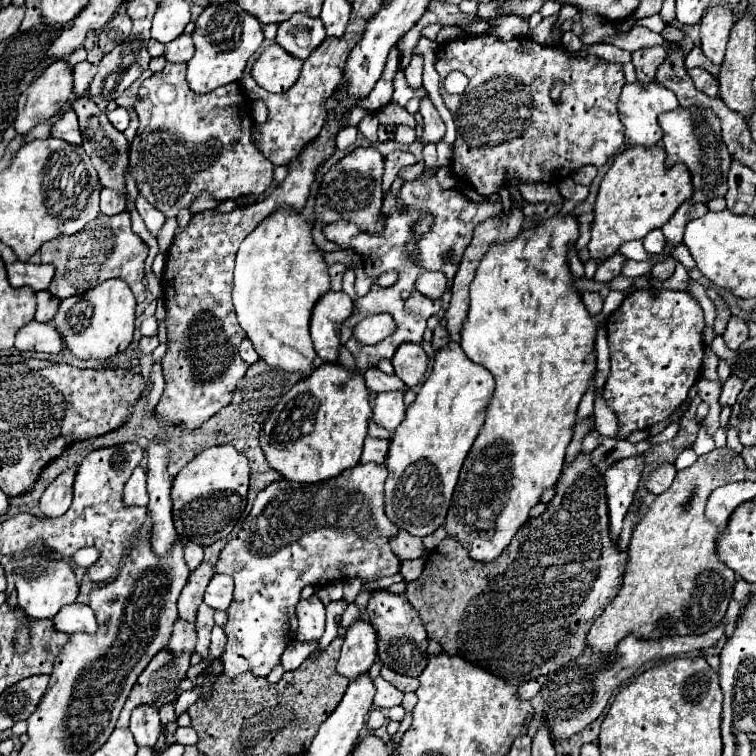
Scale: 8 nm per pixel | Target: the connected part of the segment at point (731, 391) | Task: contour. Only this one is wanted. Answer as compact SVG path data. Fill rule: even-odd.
M729 377L729 379L723 383L721 395L719 395L719 403L721 403L721 407L725 407L725 405L729 405L729 407L731 407L731 405L735 403L735 399L737 399L737 395L739 395L741 387L743 387L743 381L739 381L739 383L737 383L737 379L735 379L735 377Z

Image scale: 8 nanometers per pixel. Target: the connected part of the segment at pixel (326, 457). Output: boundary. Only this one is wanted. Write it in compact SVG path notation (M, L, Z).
M323 363L311 375L297 381L273 407L263 429L261 429L261 449L267 463L279 471L287 481L295 483L317 483L339 475L341 471L355 467L363 453L363 441L367 437L367 425L371 419L369 389L359 373L347 371L337 363Z

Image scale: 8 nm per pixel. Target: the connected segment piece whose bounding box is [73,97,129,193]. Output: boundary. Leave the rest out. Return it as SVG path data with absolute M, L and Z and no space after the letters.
M77 97L73 101L73 111L77 113L77 119L79 119L79 129L83 135L83 149L91 157L91 163L95 165L99 179L101 179L101 185L123 193L123 189L125 189L125 167L129 161L125 135L109 123L105 111L101 111L89 97Z

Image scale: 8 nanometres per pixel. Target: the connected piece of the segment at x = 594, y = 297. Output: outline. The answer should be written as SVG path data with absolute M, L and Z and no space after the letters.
M583 291L583 293L581 293L581 297L583 297L583 303L585 303L585 307L587 307L587 311L589 311L591 315L601 313L601 309L603 309L603 301L605 301L605 299L603 299L599 293Z

